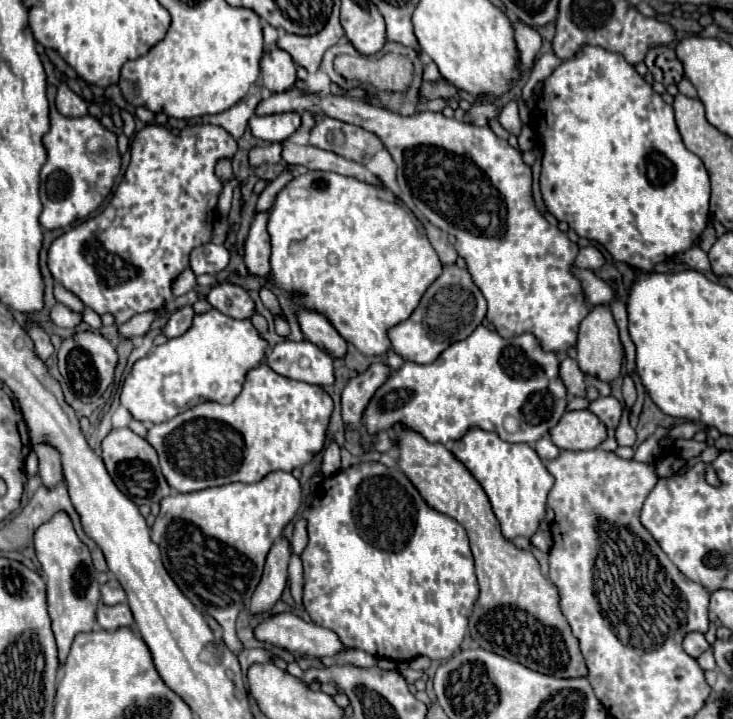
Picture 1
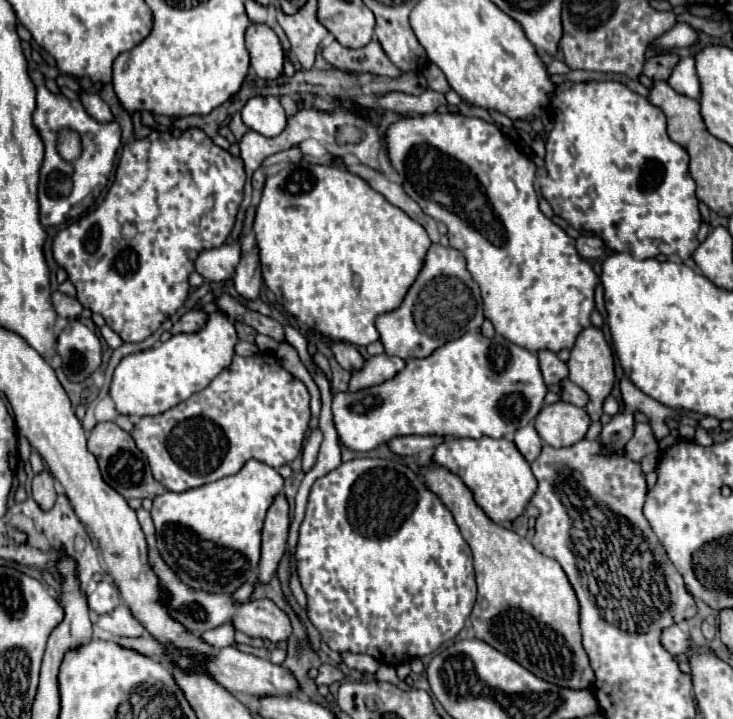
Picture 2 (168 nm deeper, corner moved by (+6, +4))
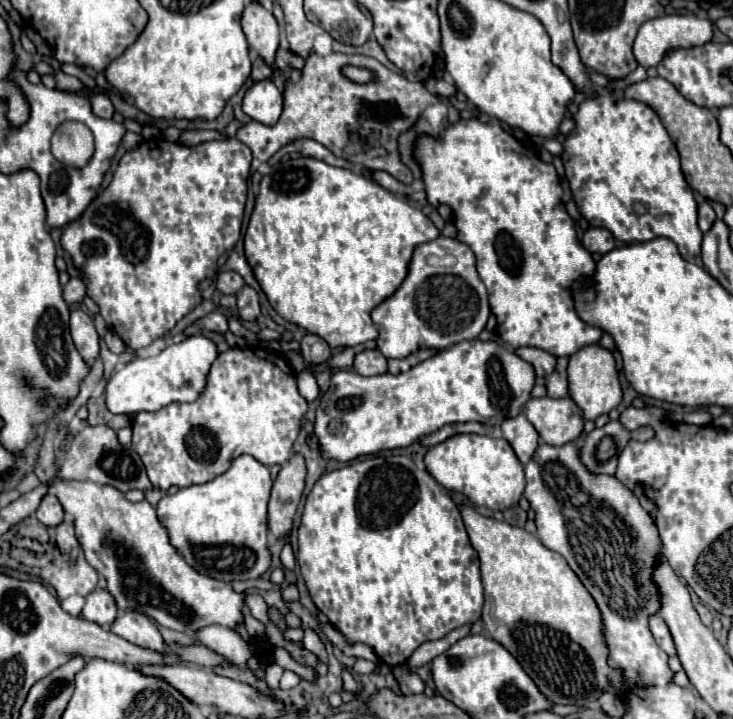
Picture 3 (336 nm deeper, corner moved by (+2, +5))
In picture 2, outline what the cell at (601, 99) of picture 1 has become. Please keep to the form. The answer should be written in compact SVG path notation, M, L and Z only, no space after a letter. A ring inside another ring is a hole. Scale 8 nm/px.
M565 80L551 92L549 106L555 114L555 126L545 144L547 182L541 192L553 212L575 230L595 232L613 252L625 252L627 248L637 260L659 254L689 258L699 246L699 200L695 196L695 180L689 174L689 156L667 136L663 112L649 98L639 96L617 80Z

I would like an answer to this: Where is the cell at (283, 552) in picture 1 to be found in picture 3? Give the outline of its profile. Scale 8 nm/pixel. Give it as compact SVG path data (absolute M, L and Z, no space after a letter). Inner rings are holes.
M295 453L281 467L279 475L273 481L271 499L269 499L269 527L275 537L287 535L293 527L293 515L299 507L303 489L305 489L305 459Z

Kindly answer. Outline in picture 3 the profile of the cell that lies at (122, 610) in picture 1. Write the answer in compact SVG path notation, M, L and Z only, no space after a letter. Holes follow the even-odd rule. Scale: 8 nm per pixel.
M121 611L115 623L111 625L111 631L133 645L153 649L157 653L165 653L165 641L157 625L151 619L147 619L143 613Z

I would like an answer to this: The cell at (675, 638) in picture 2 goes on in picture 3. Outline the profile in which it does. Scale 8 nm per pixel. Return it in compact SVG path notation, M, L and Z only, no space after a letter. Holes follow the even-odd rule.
M651 615L649 619L649 629L653 633L653 639L657 641L657 645L667 653L667 655L675 655L675 645L671 639L671 633L665 625L665 621L659 615Z

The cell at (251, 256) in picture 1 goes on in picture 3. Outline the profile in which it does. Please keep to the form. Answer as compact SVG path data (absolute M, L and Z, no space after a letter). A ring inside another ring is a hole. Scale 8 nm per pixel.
M243 287L237 293L237 307L239 307L239 317L243 321L255 321L259 317L259 301L255 289Z

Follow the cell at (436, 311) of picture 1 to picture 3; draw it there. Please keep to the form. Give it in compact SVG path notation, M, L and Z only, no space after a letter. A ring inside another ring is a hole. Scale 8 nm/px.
M439 235L437 239L429 241L429 243L421 243L413 249L411 261L409 261L409 271L407 277L403 279L403 283L399 285L399 289L387 297L383 303L379 303L373 311L371 311L371 319L379 331L377 337L377 349L387 357L387 359L401 359L407 357L419 349L447 349L455 343L461 343L465 339L475 339L483 329L485 323L489 319L489 301L487 301L487 289L483 285L483 281L477 275L475 269L475 255L473 251L457 241L457 239L449 239ZM433 253L433 255L455 255L457 257L457 265L455 267L431 267L425 263L425 257Z

